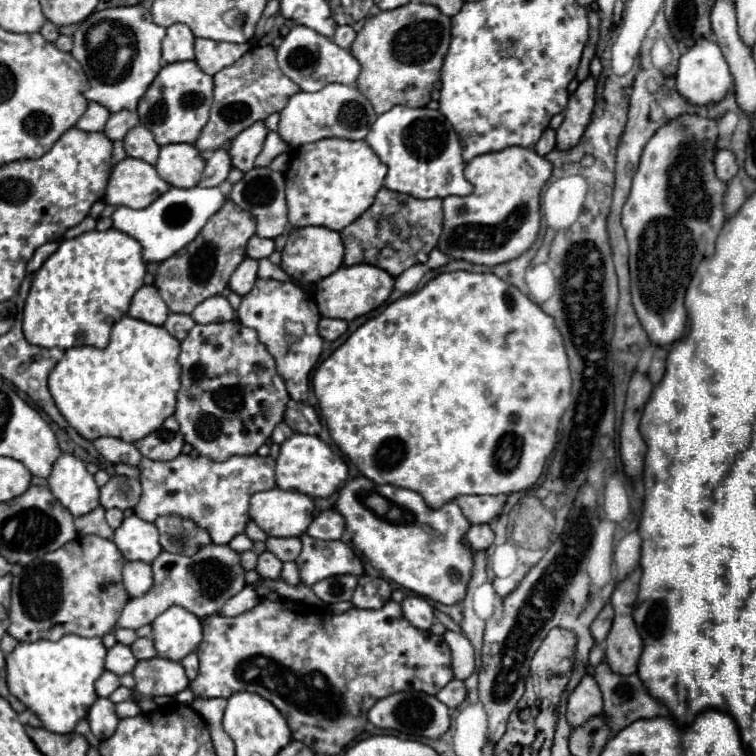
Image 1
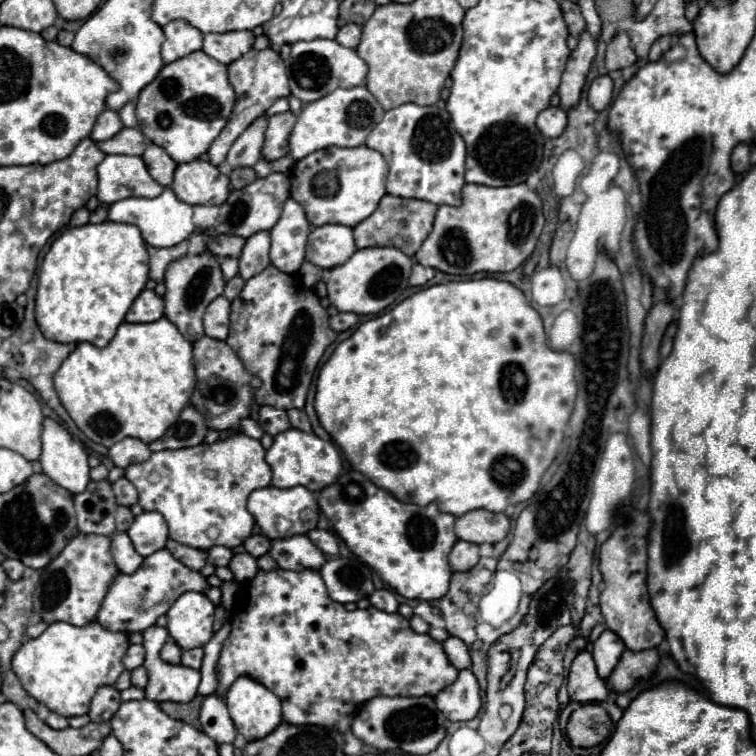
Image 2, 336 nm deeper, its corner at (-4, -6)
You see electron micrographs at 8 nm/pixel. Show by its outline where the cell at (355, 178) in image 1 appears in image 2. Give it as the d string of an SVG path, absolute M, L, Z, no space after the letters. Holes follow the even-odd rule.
M359 146L359 148L323 148L319 152L309 154L303 160L297 160L295 166L289 172L291 176L291 198L297 200L305 214L309 224L323 226L323 224L343 224L343 226L357 226L361 220L373 214L379 200L387 194L385 192L385 180L387 180L387 168L385 160L379 152ZM319 172L331 172L337 176L339 190L331 198L321 198L313 194L313 178Z

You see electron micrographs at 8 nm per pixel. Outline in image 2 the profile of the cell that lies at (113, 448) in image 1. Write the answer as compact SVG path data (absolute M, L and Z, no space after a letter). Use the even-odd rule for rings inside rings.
M123 438L121 442L117 442L109 448L109 458L119 468L127 468L135 462L143 462L149 456L151 456L149 446L139 438Z

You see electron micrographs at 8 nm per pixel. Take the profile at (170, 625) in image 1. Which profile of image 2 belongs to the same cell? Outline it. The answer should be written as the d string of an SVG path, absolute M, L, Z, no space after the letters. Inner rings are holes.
M185 592L167 612L167 632L183 650L201 648L213 636L215 606L201 592Z

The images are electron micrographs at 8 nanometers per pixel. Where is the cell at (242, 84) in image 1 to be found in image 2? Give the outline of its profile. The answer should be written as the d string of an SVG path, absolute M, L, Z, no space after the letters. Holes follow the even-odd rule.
M267 48L267 50L249 50L245 56L231 62L227 66L227 70L229 70L229 82L231 82L235 94L237 94L237 100L235 100L235 108L233 108L231 118L227 120L225 128L221 130L221 134L215 138L215 142L209 148L209 160L215 166L225 160L225 156L229 152L229 146L253 124L253 120L263 116L265 110L271 108L271 104L275 100L291 96L291 90L289 90L289 84L287 84L285 62L271 48Z

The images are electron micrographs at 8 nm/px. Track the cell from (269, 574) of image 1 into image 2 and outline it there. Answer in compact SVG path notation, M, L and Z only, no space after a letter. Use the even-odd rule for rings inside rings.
M247 552L245 554L235 554L229 568L231 568L237 582L247 582L247 580L251 580L251 576L255 576L255 572L259 572L257 560Z

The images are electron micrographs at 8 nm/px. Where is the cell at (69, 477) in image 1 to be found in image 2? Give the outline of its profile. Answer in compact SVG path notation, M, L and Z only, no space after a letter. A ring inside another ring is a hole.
M45 418L43 424L43 452L41 452L41 468L55 484L67 488L73 496L83 492L89 478L89 462L87 452L81 444L77 444L71 434L59 426L55 420Z

